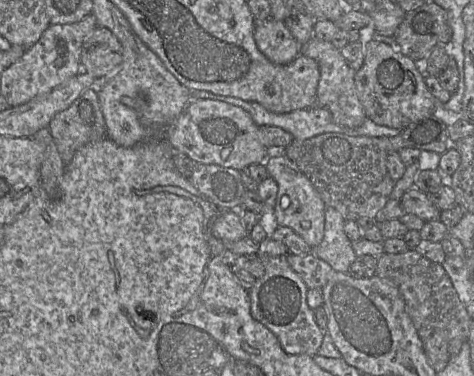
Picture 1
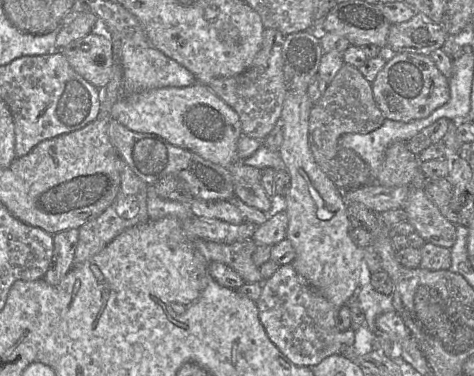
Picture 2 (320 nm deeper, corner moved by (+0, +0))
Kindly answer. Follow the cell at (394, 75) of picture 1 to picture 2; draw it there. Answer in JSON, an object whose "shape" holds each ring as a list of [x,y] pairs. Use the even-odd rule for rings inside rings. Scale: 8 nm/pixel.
{"shape":[[[397,53],[386,62],[371,84],[375,102],[388,120],[410,122],[426,118],[450,99],[448,78],[439,71],[430,56],[422,54]]]}

